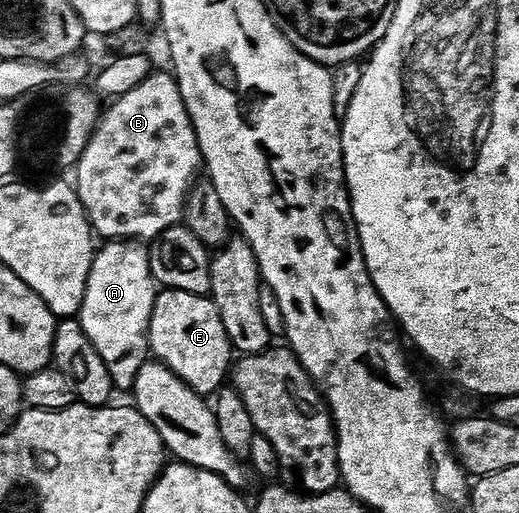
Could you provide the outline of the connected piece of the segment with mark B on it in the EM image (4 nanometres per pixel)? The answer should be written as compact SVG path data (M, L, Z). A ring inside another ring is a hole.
M150 71L149 76L143 78L143 82L139 82L137 86L131 86L131 90L127 90L127 94L110 99L108 104L109 109L106 112L104 109L98 115L97 127L89 135L87 146L83 146L83 154L76 162L75 173L77 172L77 180L75 179L75 187L77 189L77 197L87 214L90 228L93 229L98 237L105 236L101 238L104 238L106 241L140 240L142 242L151 242L163 230L174 228L176 224L182 223L185 214L185 196L189 192L189 187L192 186L194 180L198 179L199 173L203 168L197 135L193 129L191 118L187 114L187 106L183 102L183 94L179 94L177 79L168 71Z

